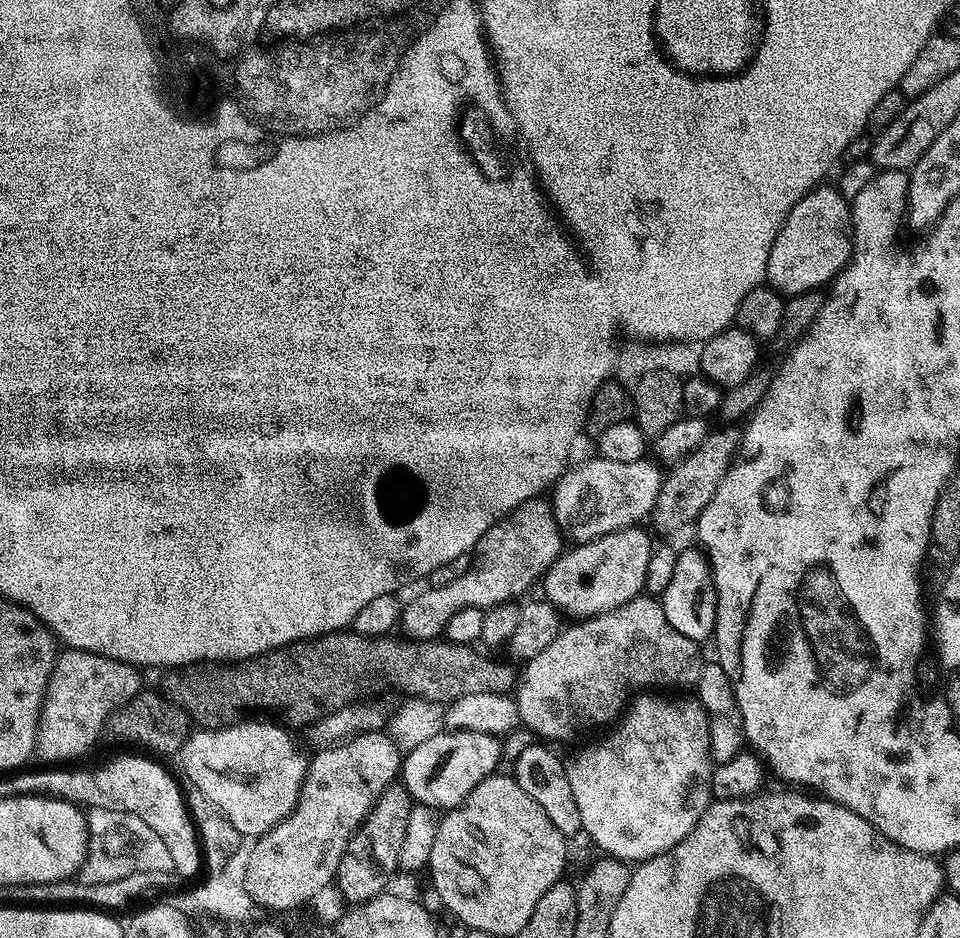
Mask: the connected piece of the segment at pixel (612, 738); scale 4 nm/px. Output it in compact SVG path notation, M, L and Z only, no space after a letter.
M652 694L637 695L629 703L618 723L611 729L613 732L605 740L600 740L597 744L582 749L572 761L569 759L566 764L570 778L570 791L574 793L574 803L578 806L578 814L582 814L583 835L585 837L588 835L604 851L601 853L607 854L613 860L625 862L649 860L674 846L678 846L678 842L682 842L686 838L686 834L690 834L690 830L694 830L698 818L702 818L702 814L714 800L712 795L712 769L714 765L710 754L710 730L708 729L708 719L704 713L704 707L695 698L663 700L660 696L648 695Z

